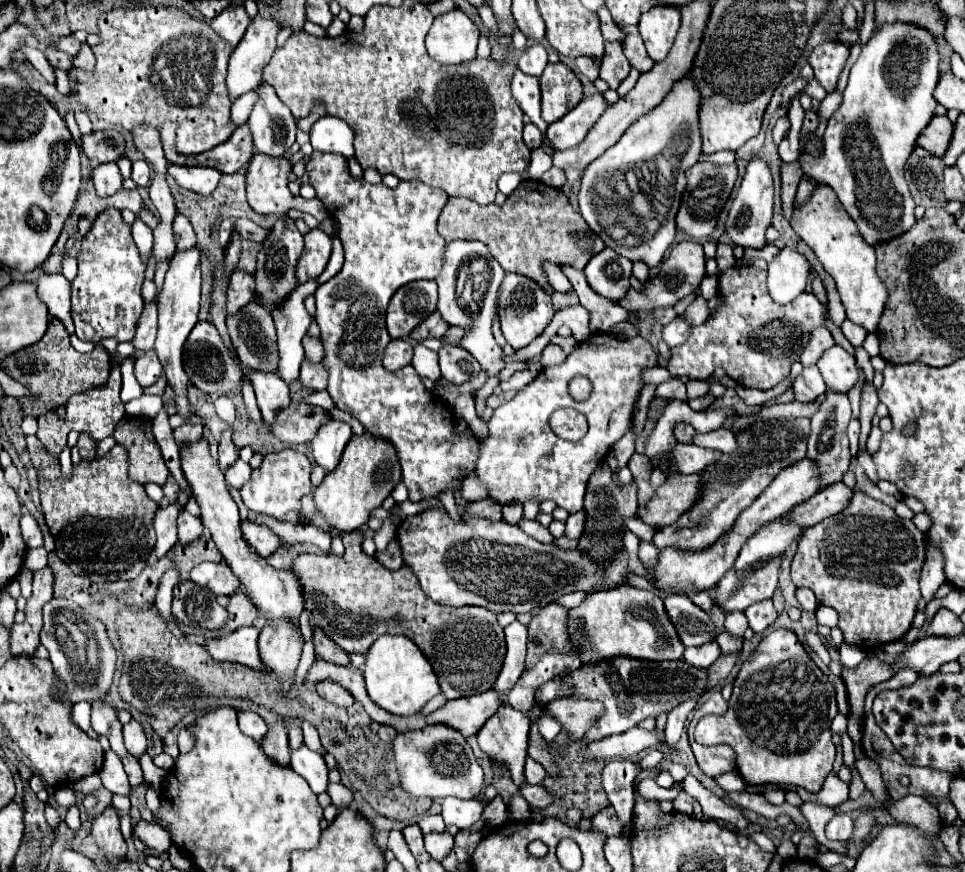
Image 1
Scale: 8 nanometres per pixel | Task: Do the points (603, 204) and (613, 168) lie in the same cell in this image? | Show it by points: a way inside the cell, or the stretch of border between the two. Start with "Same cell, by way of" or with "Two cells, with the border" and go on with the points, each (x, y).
Same cell, by way of (604, 186)

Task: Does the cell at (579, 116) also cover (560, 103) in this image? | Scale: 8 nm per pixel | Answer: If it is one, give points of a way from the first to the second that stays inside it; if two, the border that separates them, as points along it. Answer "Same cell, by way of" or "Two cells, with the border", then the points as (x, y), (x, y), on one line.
Two cells, with the border (549, 124), (555, 123), (564, 115), (567, 115), (571, 108), (574, 108), (582, 100), (583, 94)

